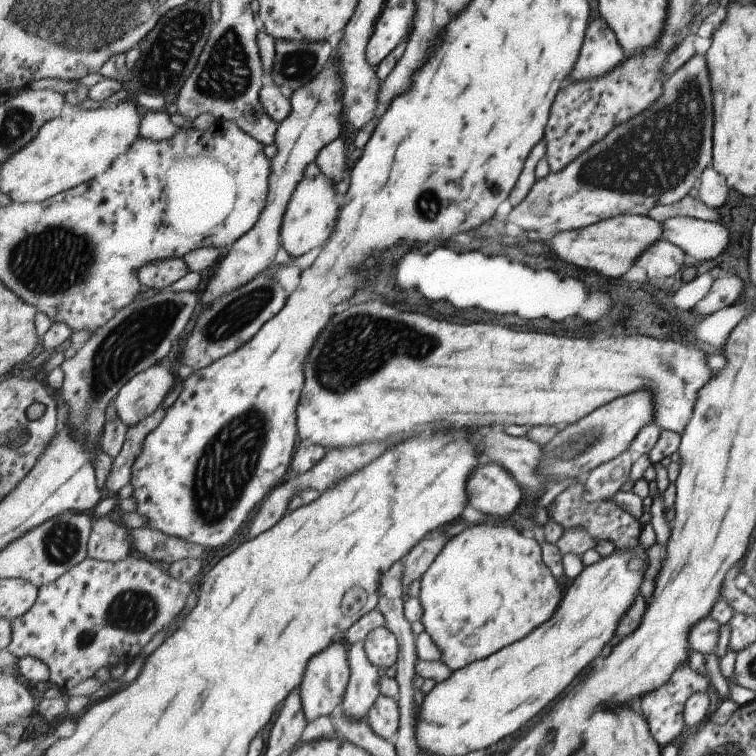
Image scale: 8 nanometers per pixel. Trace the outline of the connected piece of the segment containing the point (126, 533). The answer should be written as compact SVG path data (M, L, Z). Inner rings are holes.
M108 515L95 519L96 523L92 528L92 535L88 542L88 556L100 561L119 562L126 559L134 552L130 538L130 530L122 524L113 522Z

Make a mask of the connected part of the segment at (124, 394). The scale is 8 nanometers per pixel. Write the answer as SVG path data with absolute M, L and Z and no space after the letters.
M160 364L134 376L116 396L117 416L127 428L151 416L175 386L173 374Z

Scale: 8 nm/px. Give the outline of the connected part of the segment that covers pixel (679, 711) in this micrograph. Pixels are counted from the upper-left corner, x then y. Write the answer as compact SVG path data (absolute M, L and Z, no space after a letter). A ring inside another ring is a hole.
M683 664L677 668L665 688L661 688L657 692L651 692L649 696L643 698L641 710L645 712L645 718L649 720L649 728L653 728L654 737L661 747L671 744L673 740L677 740L677 736L685 730L684 712L689 697L699 691L706 692L707 688L709 688L709 680L703 674L691 670L688 664Z

